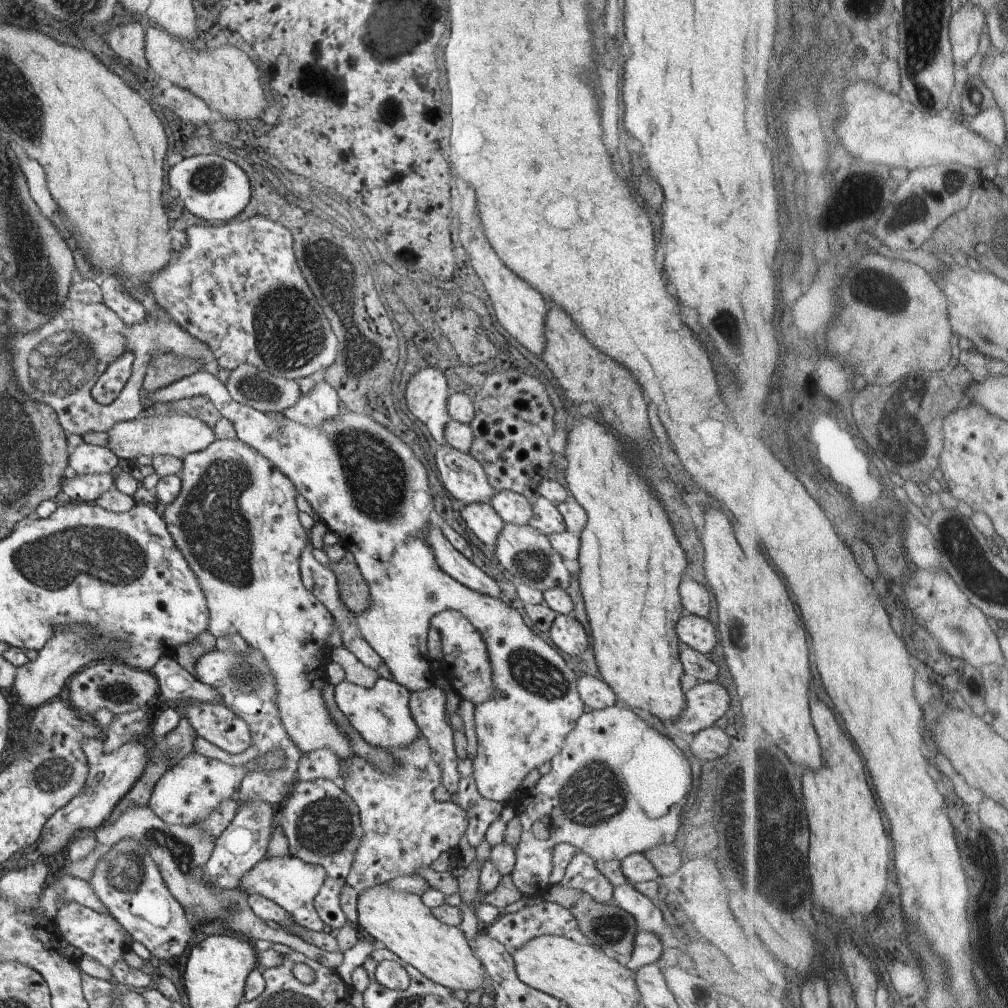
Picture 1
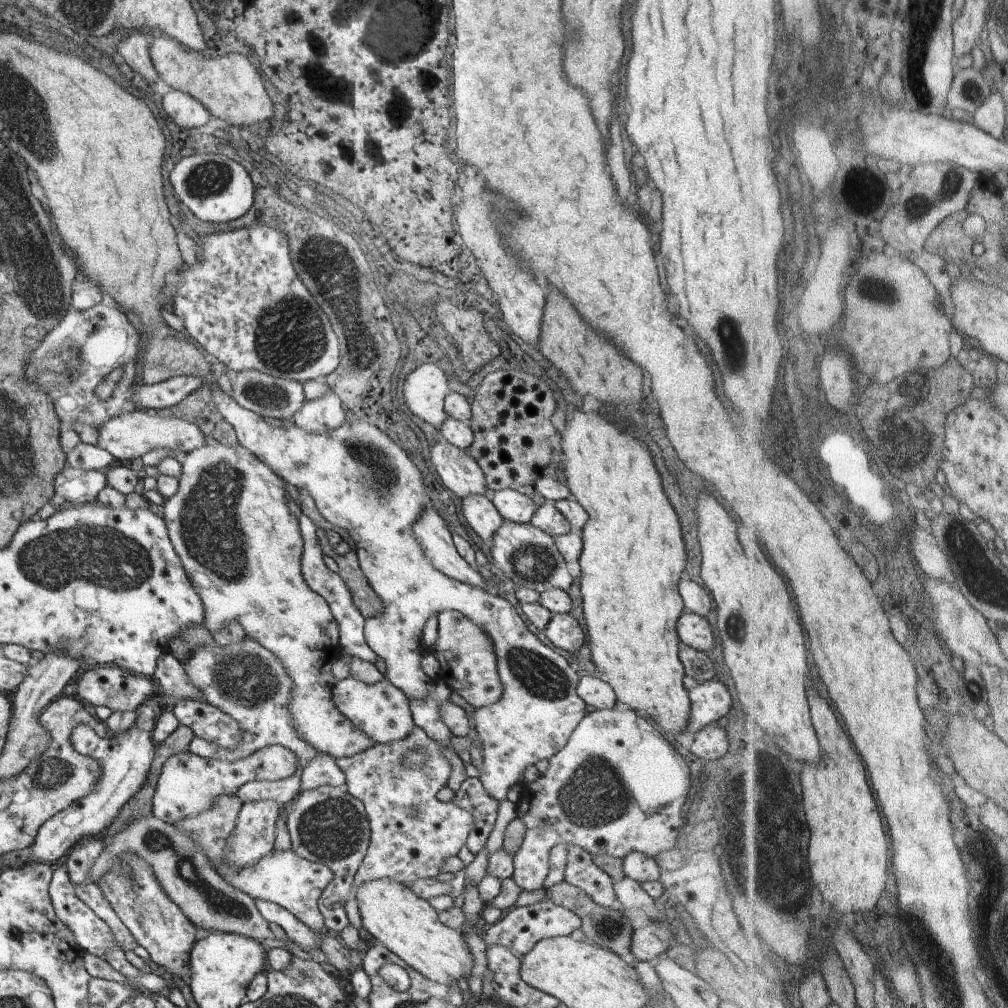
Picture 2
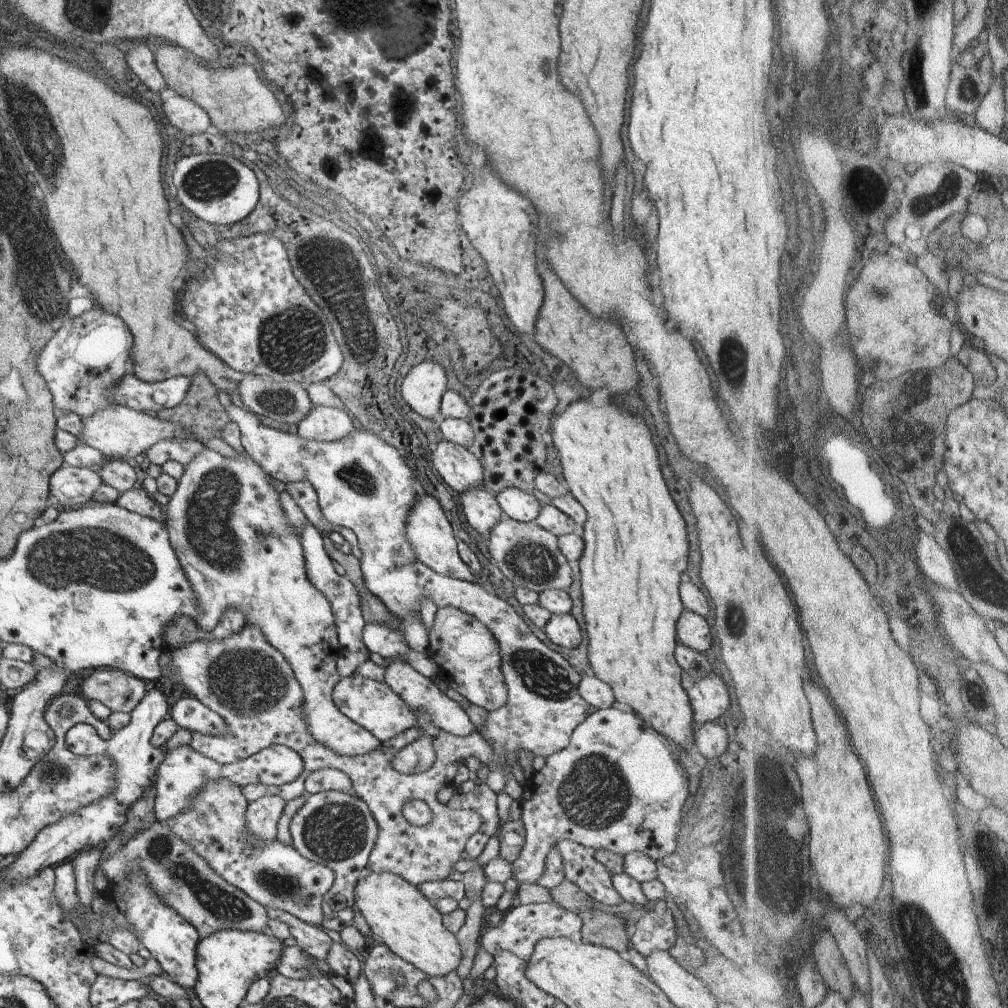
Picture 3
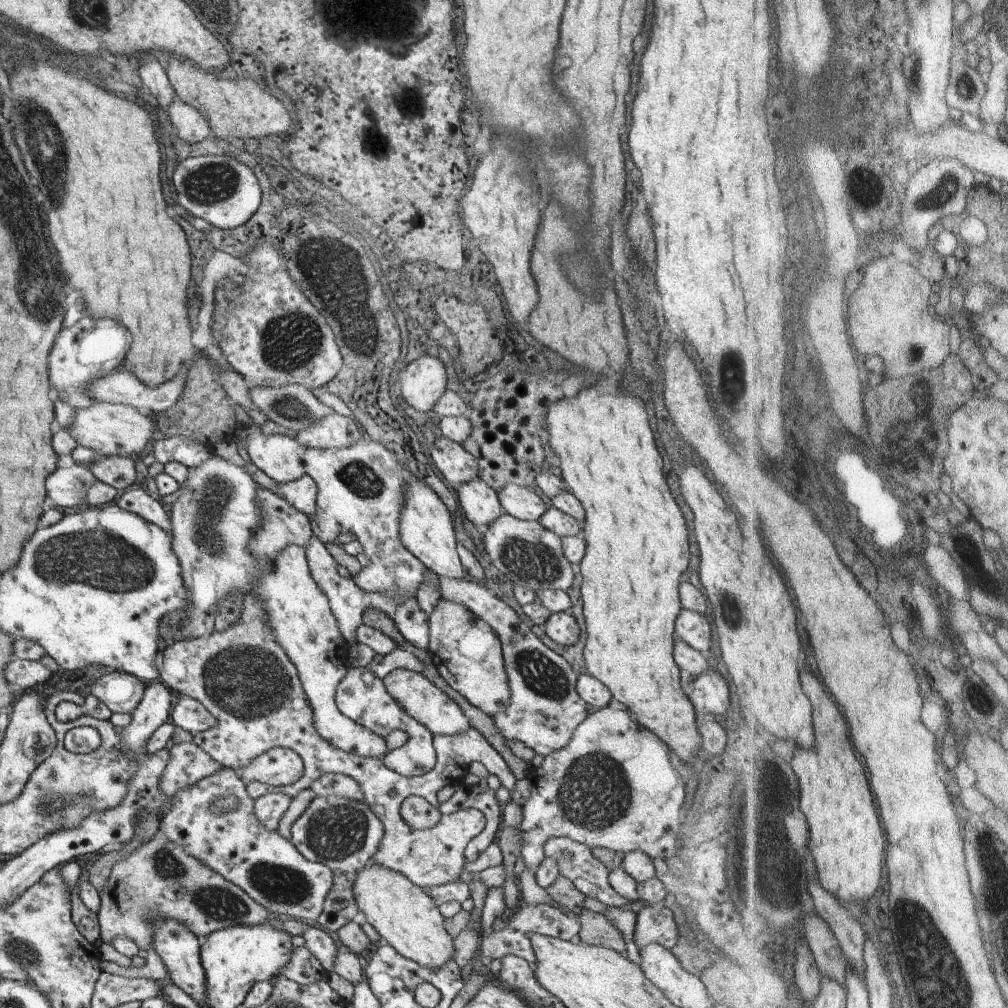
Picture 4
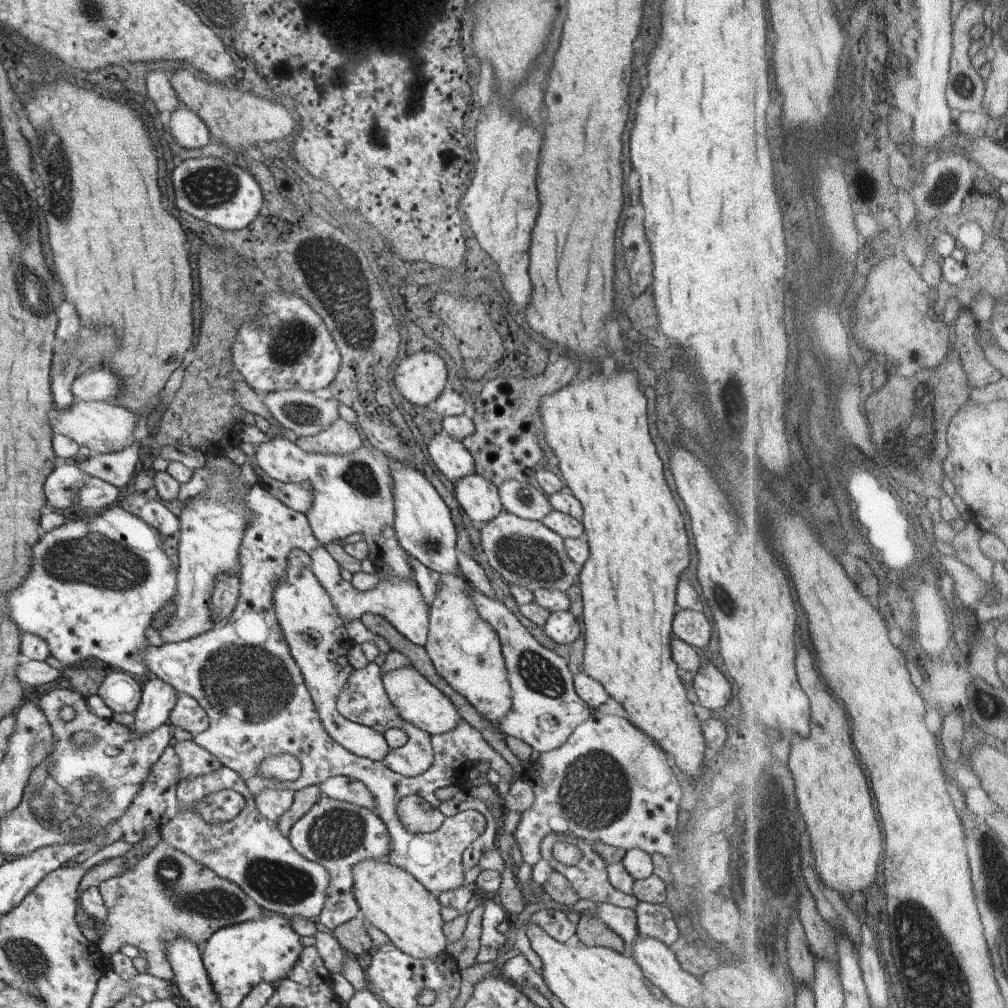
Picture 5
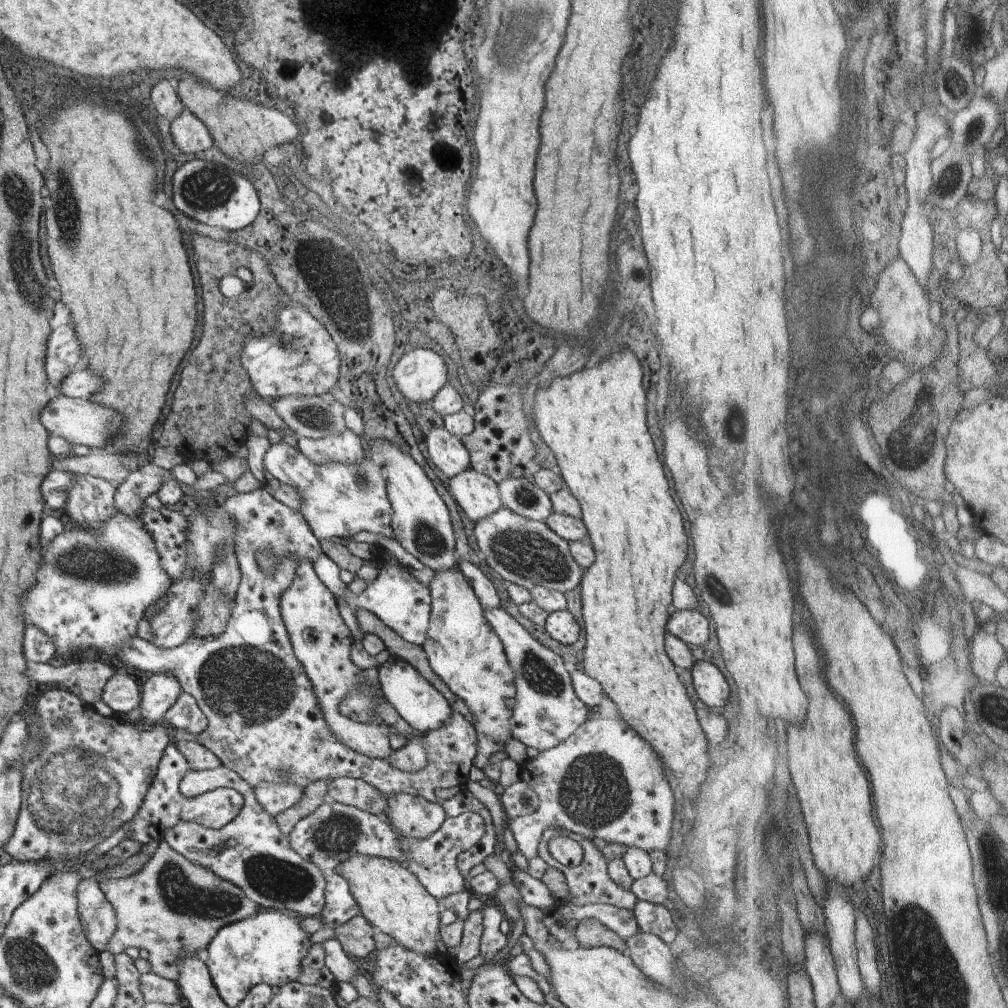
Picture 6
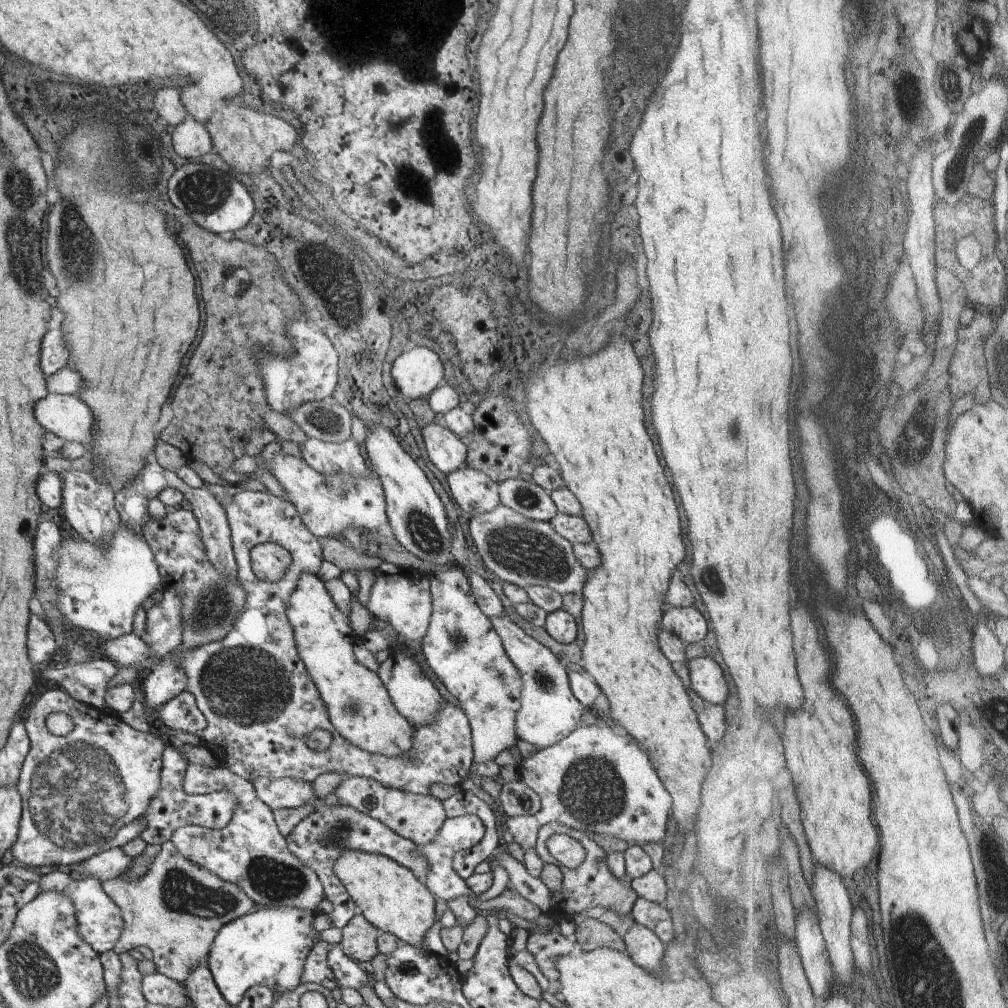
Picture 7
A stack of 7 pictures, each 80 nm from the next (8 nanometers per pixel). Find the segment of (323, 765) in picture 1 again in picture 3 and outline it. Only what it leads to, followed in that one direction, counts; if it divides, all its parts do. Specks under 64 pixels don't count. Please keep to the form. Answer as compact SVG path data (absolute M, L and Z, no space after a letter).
M320 768L308 774L304 787L305 792L318 794L318 792L327 792L330 790L356 796L350 778L336 768Z

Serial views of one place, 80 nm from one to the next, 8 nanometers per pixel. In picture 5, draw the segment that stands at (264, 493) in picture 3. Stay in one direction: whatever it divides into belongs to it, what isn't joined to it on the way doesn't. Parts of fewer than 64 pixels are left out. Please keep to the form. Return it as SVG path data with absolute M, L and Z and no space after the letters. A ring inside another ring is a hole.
M209 469L213 474L213 480L208 484L208 488L202 493L202 498L194 498L190 504L186 505L179 518L179 533L181 540L178 541L179 566L177 568L177 589L173 596L174 613L167 619L164 628L159 630L162 642L177 643L199 634L205 633L214 628L214 622L210 618L210 598L213 592L213 584L216 577L222 573L236 573L240 570L239 548L242 542L245 526L249 521L249 510L241 502L241 498L249 491L249 487L244 486L240 476L234 480L228 480L225 475L218 473L215 469ZM292 549L285 578L275 586L273 601L276 616L289 644L292 658L298 663L307 689L317 708L326 732L341 747L361 757L382 761L392 747L385 735L376 729L355 723L337 711L337 698L355 668L347 659L354 644L328 591L320 584L311 569L311 556L300 549Z

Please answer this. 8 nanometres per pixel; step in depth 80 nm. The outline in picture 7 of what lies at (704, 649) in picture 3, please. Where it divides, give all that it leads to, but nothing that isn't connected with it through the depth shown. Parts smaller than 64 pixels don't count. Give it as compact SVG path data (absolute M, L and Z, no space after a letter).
M695 605L689 607L665 606L662 615L662 629L678 635L683 642L694 644L706 636L708 622Z

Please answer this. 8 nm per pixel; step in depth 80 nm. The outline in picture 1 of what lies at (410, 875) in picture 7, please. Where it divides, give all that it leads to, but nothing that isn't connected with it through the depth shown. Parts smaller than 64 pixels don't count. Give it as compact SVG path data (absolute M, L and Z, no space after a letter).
M379 883L359 894L357 897L357 914L357 926L364 928L376 940L377 945L396 954L401 960L404 960L404 963L416 968L430 981L454 991L466 990L471 992L480 988L489 989L489 985L484 983L484 966L473 953L464 932L460 930L459 926L449 926L437 920L431 909L421 902L420 895L396 892L390 886Z

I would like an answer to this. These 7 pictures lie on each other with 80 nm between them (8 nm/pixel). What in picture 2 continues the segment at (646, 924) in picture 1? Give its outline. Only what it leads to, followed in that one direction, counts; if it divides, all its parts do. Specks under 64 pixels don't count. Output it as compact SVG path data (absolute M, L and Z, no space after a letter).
M624 877L613 882L617 899L624 908L635 908L645 912L650 920L660 919L660 913L654 905L654 899L641 887L641 883Z

